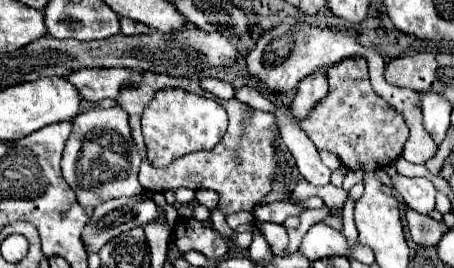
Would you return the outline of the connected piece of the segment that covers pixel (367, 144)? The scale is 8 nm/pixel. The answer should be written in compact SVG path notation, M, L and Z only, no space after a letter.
M356 56L356 58L342 60L328 68L326 78L328 78L328 96L312 108L312 112L306 120L298 120L298 124L310 136L314 146L318 146L318 150L328 150L328 152L336 154L348 170L362 168L364 172L372 172L372 170L384 168L390 162L394 162L402 154L402 148L409 136L409 128L404 118L400 114L396 114L394 108L390 108L378 94L374 94L374 90L370 86L366 58Z

